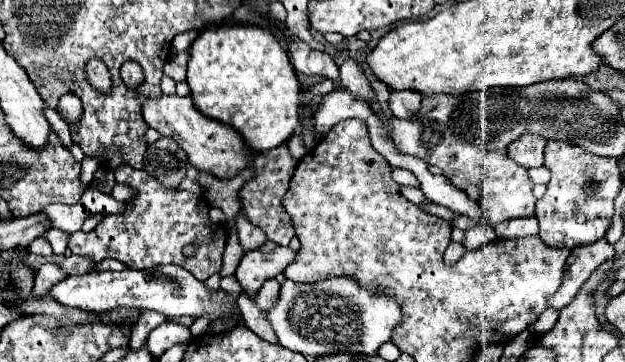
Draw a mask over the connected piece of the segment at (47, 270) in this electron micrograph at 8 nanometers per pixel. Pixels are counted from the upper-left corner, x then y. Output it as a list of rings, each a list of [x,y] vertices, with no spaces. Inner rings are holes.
[[[45,264],[37,270],[33,288],[37,288],[37,296],[41,296],[41,292],[49,292],[63,278],[67,278],[67,274],[57,264]]]

